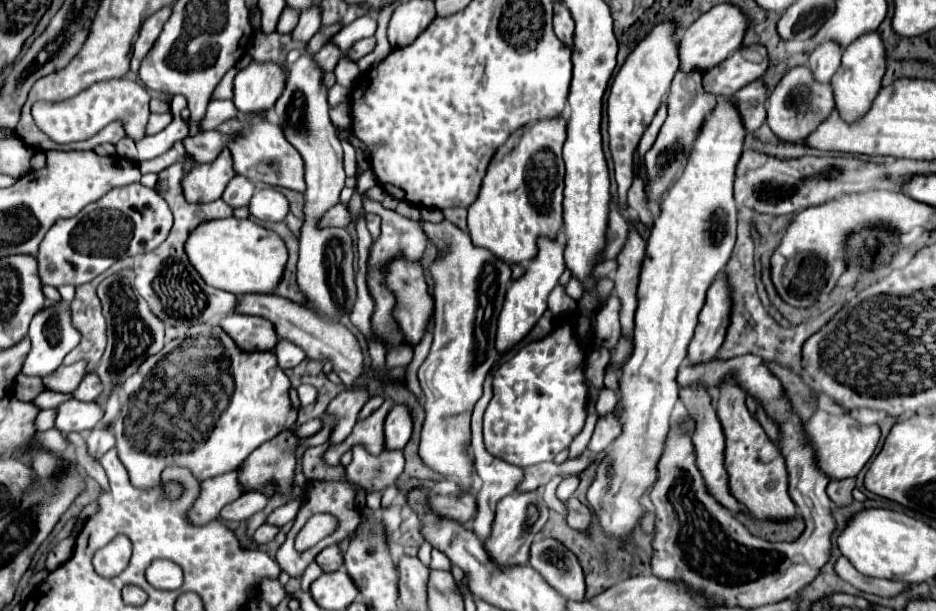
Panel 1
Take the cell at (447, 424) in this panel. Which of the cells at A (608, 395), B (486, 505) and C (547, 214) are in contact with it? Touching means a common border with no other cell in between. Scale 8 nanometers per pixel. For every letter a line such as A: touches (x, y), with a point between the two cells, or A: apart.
A: apart
B: touches (470, 421)
C: touches (485, 249)

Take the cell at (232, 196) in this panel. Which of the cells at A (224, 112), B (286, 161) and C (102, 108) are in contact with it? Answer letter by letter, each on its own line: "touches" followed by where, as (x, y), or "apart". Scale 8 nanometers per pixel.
A: apart
B: touches (247, 178)
C: apart

